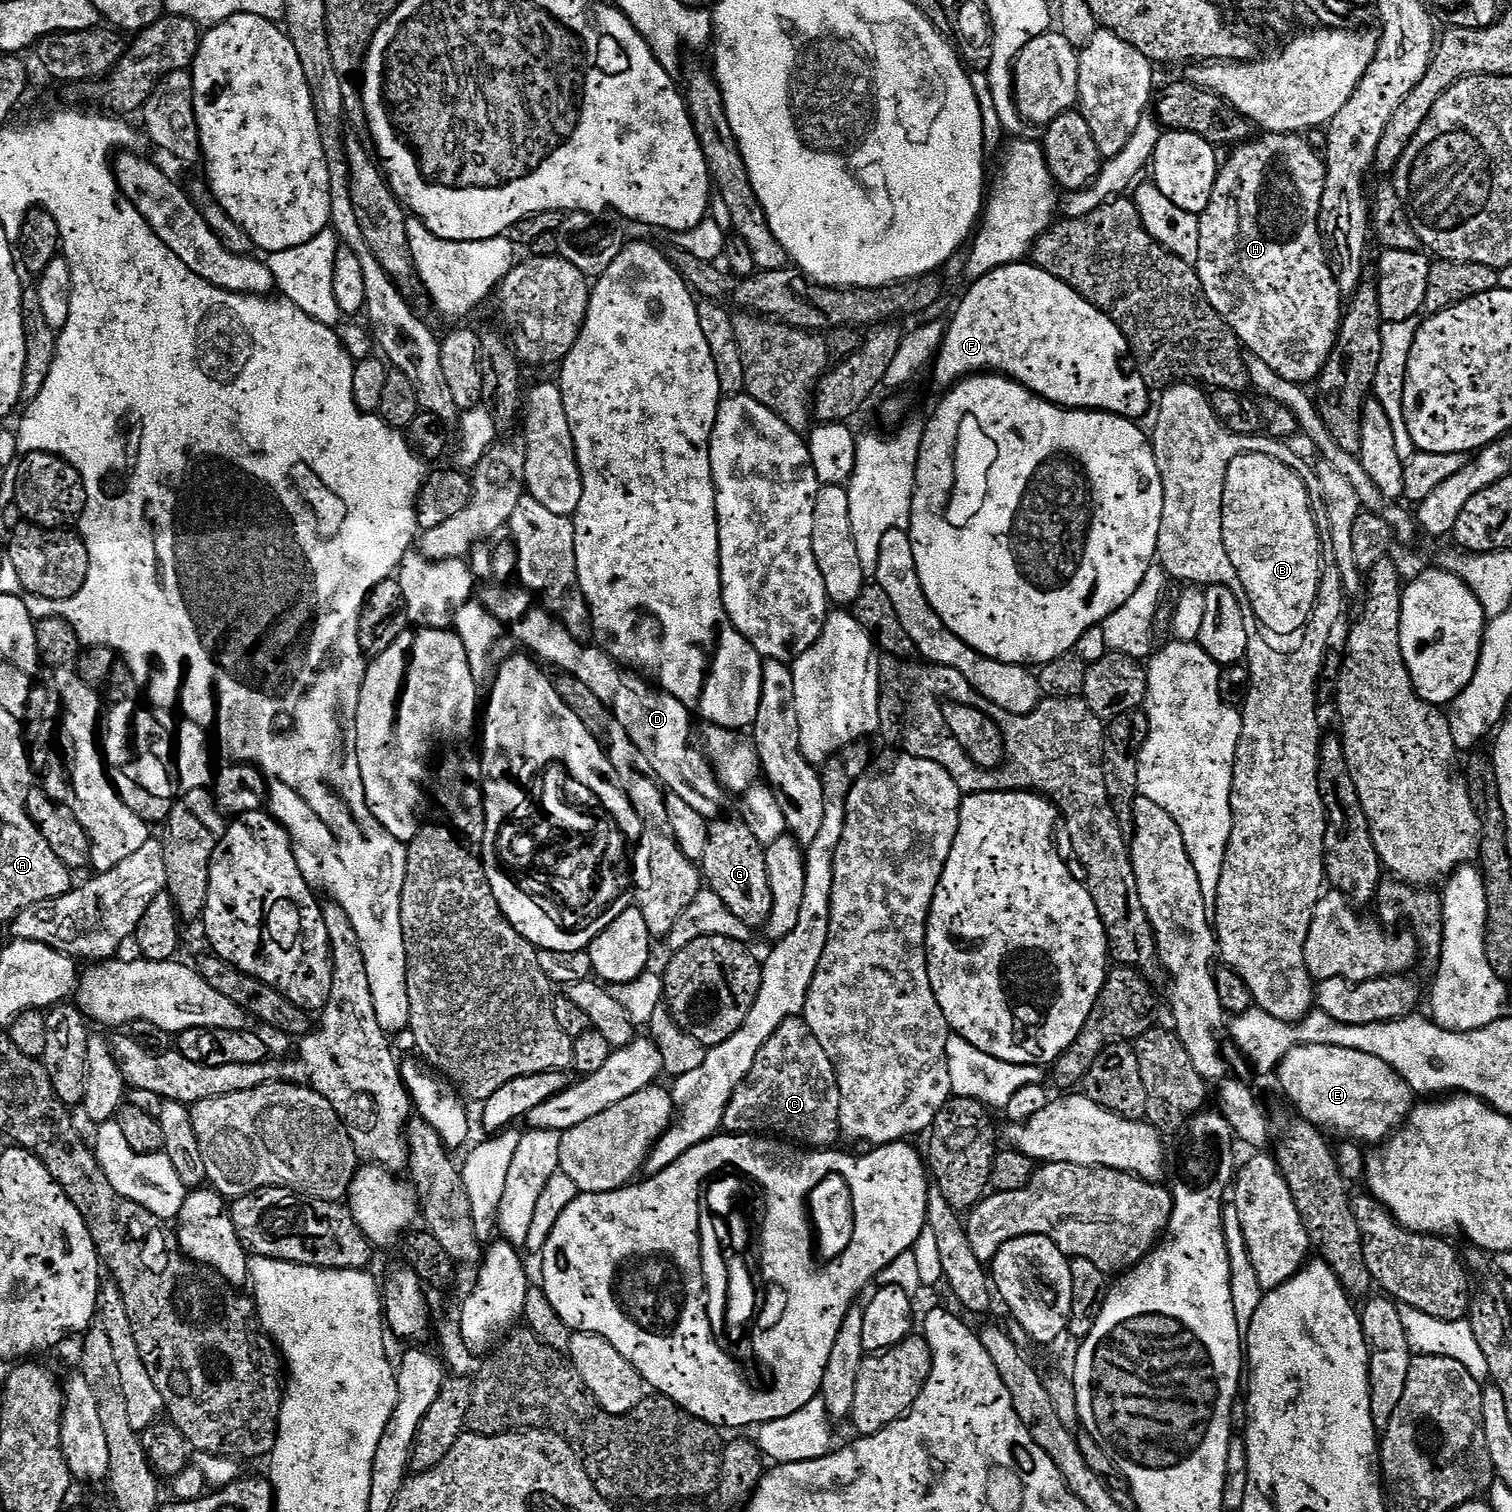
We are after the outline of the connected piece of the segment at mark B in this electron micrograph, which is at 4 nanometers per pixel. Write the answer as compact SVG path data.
M1266 454L1239 455L1238 458L1234 458L1234 461L1228 464L1226 482L1223 488L1222 508L1222 536L1223 545L1226 546L1226 554L1229 555L1234 570L1238 572L1239 581L1242 582L1247 598L1251 602L1251 608L1254 610L1257 620L1262 622L1265 633L1272 635L1273 632L1276 636L1292 636L1295 632L1303 633L1307 629L1308 620L1312 616L1312 607L1316 605L1316 595L1320 589L1322 561L1320 559L1320 535L1316 529L1316 519L1312 516L1310 510L1308 488L1302 482L1302 478L1298 478L1298 474L1294 474L1294 470L1290 470L1290 466L1278 462L1272 456Z

